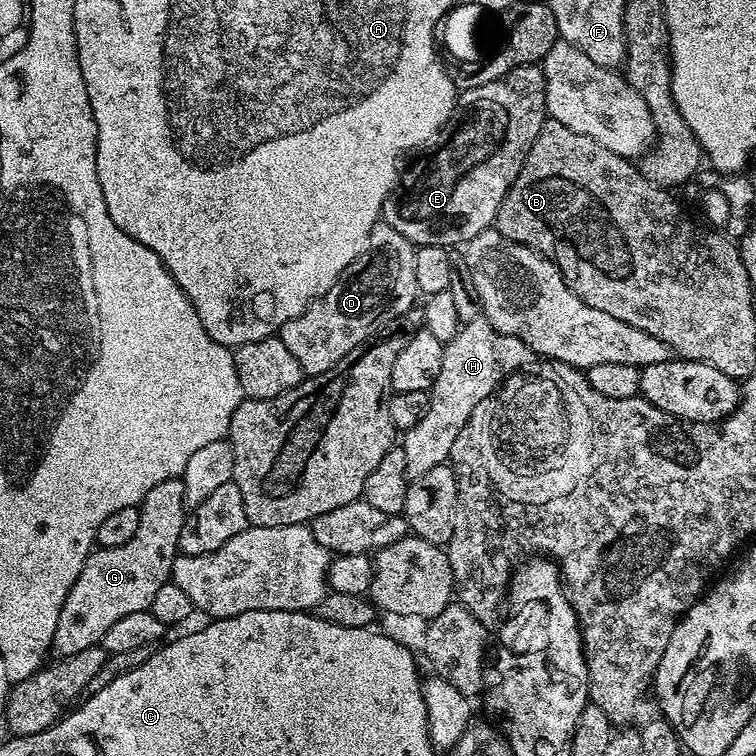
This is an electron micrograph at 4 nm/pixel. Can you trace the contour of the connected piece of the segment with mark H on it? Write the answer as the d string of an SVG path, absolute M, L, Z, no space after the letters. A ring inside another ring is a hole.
M477 318L461 323L452 340L445 343L442 370L428 392L430 406L422 422L403 433L402 447L406 466L413 477L421 476L430 462L444 462L451 457L454 438L466 426L474 406L491 396L509 376L519 373L528 359L533 359L532 349L510 334L494 330L489 320Z

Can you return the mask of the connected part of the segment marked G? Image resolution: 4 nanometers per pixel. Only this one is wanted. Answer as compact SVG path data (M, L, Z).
M183 479L158 482L158 486L154 486L154 490L146 494L146 498L138 507L140 517L138 530L134 530L134 538L130 538L130 542L122 546L97 547L86 558L82 574L78 574L74 586L70 586L66 602L62 602L62 614L58 614L58 626L54 626L51 651L57 652L57 657L73 656L78 654L78 650L97 647L103 641L106 630L114 626L114 622L127 618L130 614L149 611L154 602L154 594L158 594L163 584L171 581L172 567L178 555L178 538L182 534L186 515Z

